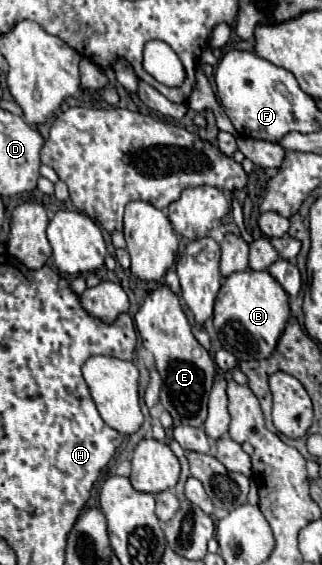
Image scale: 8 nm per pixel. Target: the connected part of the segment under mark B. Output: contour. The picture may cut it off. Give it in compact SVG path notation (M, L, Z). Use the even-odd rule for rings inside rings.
M243 270L227 276L215 300L213 324L219 342L237 360L259 360L273 352L289 318L289 296L267 270Z

